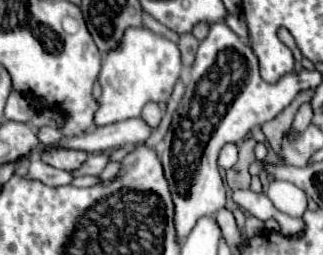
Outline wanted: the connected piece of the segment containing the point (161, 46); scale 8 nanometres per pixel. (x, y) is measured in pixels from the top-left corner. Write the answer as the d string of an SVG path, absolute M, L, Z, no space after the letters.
M145 27L127 29L123 35L123 43L119 45L119 49L111 51L105 57L99 73L101 97L97 99L97 111L93 119L95 127L139 117L147 101L167 103L179 79L179 73L181 73L181 55L175 43L161 39L159 35L155 35Z

